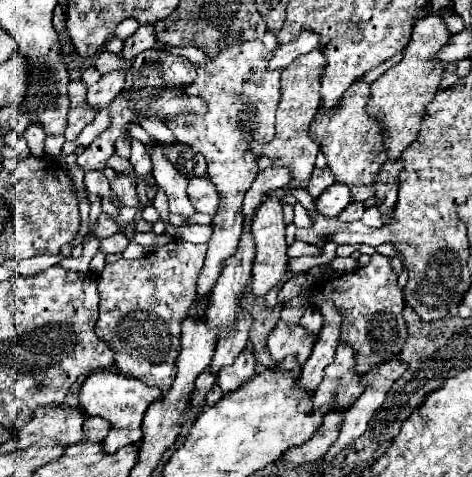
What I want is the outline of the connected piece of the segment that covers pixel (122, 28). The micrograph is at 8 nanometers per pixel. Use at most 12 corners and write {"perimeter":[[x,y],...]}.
{"perimeter":[[133,18],[117,24],[115,36],[125,40],[137,32],[139,24]]}

